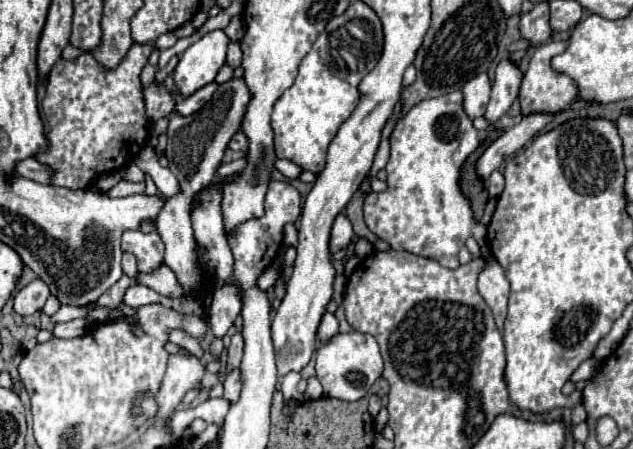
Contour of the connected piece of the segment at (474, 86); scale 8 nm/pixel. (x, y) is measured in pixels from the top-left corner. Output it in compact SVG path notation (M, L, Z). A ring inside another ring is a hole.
M486 73L476 75L474 79L470 79L462 87L464 109L466 109L470 119L476 119L476 117L484 115L484 109L486 109L486 105L490 101L490 91L492 91L492 85L490 85L490 79L488 79Z

